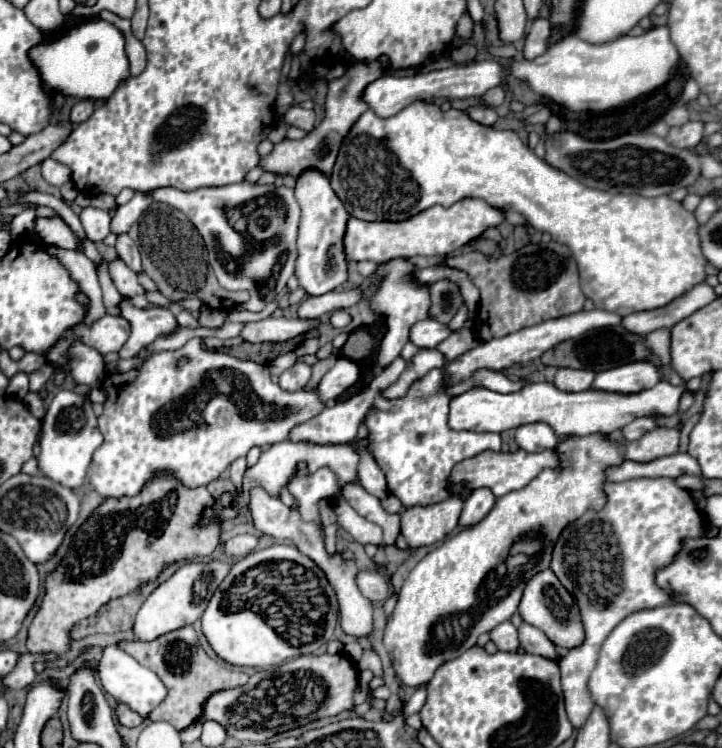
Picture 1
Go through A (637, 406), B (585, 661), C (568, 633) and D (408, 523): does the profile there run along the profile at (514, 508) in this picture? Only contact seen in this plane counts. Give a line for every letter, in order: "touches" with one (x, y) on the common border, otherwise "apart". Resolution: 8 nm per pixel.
A: touches (585, 435)
B: touches (576, 519)
C: touches (525, 585)
D: touches (441, 541)

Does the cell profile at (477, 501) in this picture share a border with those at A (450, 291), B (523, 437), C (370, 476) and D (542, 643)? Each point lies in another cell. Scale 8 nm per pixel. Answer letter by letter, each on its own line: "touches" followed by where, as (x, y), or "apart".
A: apart
B: apart
C: apart
D: apart

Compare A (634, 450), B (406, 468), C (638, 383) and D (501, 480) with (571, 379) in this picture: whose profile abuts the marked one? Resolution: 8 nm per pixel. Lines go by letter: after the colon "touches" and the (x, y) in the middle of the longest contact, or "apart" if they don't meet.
A: apart
B: apart
C: touches (592, 380)
D: apart

